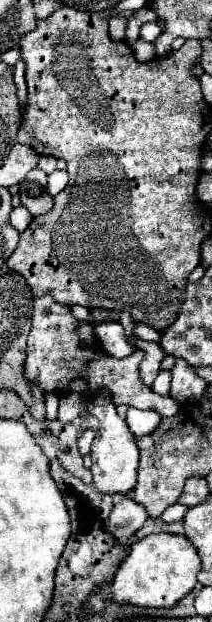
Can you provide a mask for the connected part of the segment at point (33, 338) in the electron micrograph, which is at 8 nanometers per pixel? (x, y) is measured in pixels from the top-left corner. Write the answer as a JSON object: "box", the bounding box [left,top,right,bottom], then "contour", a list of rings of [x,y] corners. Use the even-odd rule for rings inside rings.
{"box":[24,294,178,416],"contour":[[[50,294],[34,300],[32,312],[32,328],[28,334],[26,346],[26,362],[24,362],[24,378],[36,386],[44,394],[66,394],[78,392],[84,400],[92,400],[102,388],[110,392],[110,398],[116,406],[126,404],[134,408],[154,408],[160,416],[174,416],[178,412],[178,402],[170,396],[154,394],[146,384],[140,380],[138,366],[144,358],[144,352],[136,350],[126,358],[114,358],[104,350],[96,352],[92,346],[86,346],[78,336],[80,320],[72,316],[72,308],[66,304],[58,304]]]}

